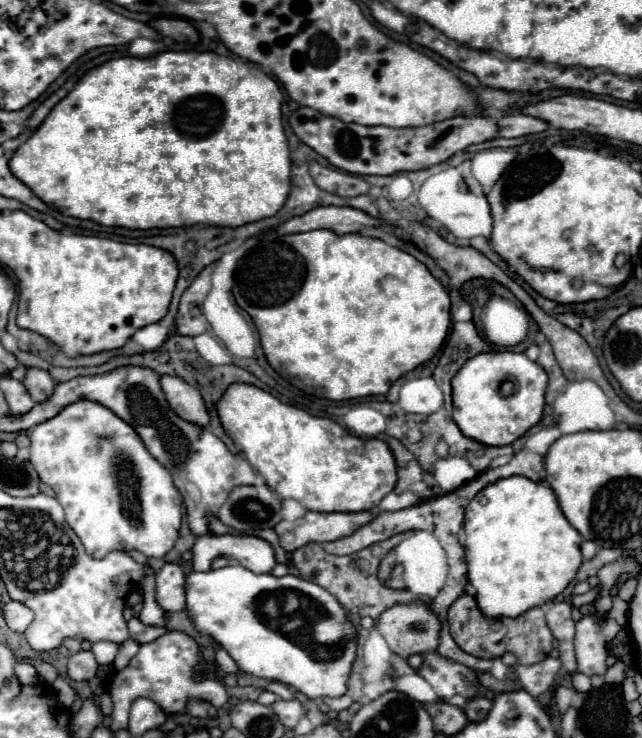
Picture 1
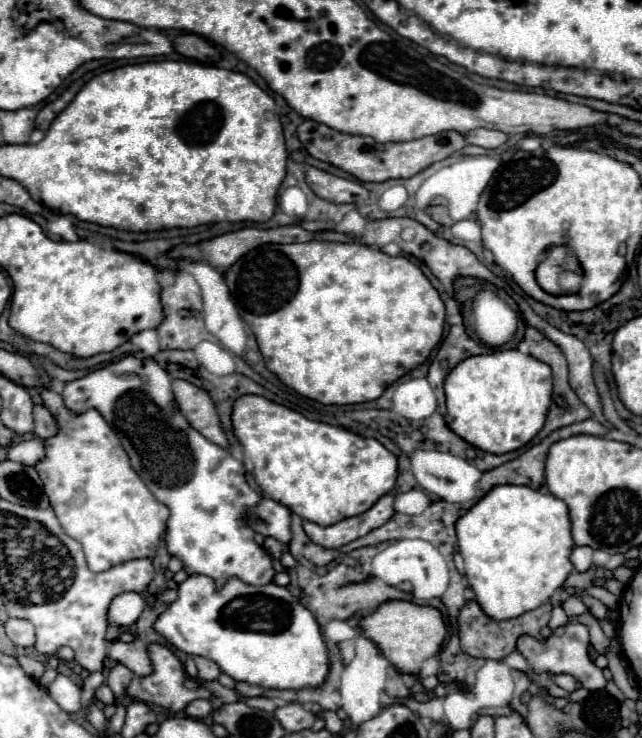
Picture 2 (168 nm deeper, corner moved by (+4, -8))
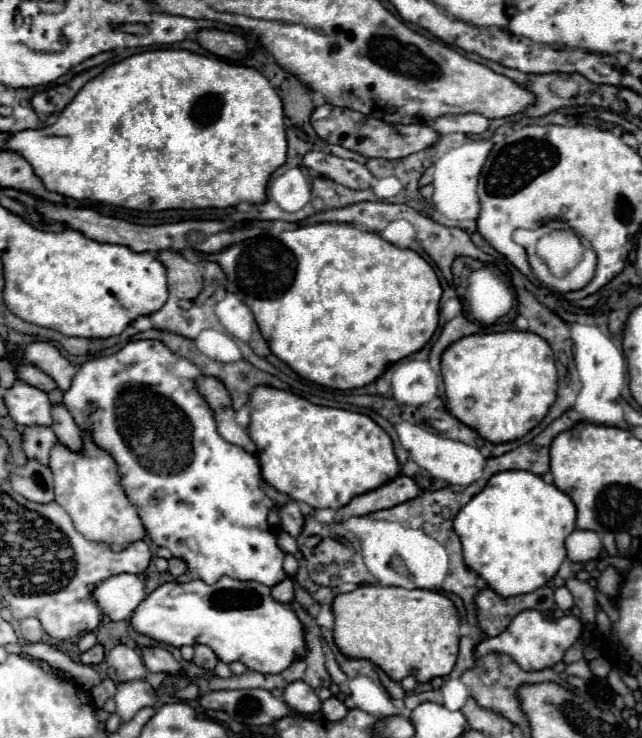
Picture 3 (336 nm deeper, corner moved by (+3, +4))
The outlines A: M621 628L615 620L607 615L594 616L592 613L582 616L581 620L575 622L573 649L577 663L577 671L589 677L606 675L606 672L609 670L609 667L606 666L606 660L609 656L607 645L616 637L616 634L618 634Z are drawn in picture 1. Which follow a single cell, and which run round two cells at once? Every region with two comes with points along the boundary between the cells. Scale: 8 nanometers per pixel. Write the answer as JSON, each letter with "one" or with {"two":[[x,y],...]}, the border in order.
{"A":"one"}

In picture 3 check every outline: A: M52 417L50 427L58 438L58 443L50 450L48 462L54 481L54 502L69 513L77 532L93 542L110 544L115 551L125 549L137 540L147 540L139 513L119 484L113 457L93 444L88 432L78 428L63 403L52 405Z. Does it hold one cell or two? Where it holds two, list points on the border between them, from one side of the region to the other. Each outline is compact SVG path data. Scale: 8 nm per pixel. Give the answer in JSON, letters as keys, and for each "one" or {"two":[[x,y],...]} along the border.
{"A":{"two":[[82,431],[83,447],[79,451],[73,451],[62,443],[58,443]]}}

